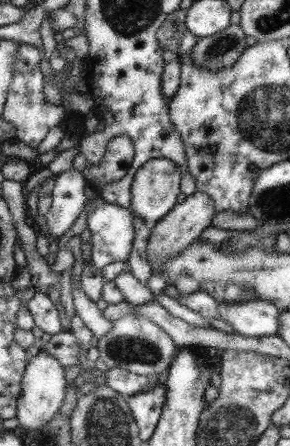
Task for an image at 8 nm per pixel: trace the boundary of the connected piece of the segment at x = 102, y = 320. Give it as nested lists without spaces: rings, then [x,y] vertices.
[[[79,281],[72,288],[72,302],[74,314],[81,318],[85,328],[90,330],[92,336],[97,340],[112,327],[112,321],[107,320],[96,304],[85,296],[85,293],[80,289]]]

